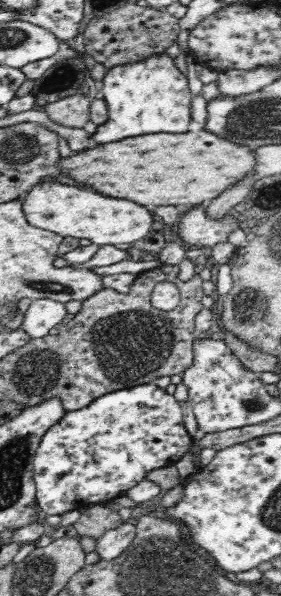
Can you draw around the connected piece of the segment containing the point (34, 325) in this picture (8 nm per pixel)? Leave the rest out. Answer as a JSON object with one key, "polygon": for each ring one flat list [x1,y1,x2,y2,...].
{"polygon":[[48,298,34,299,22,315,22,328,30,334,31,338,44,337,44,335,49,335,48,330,54,325,64,322,66,313,63,303]]}

